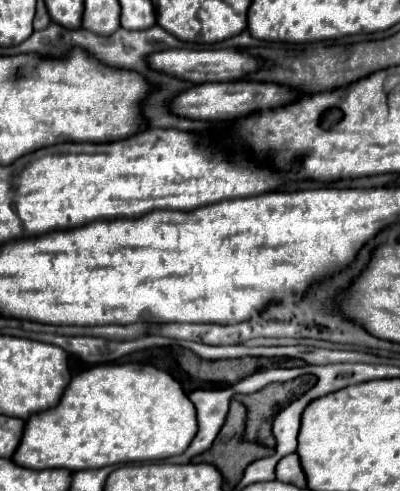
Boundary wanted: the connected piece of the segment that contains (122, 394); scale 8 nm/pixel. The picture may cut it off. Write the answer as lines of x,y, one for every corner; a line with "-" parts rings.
99,364
87,368
71,378
63,400
59,400
55,408
37,412
25,424
27,432
23,432
23,444
15,450
13,460
25,468
67,468
71,472
177,456
185,452
197,432
195,406
191,400
167,372
149,364

